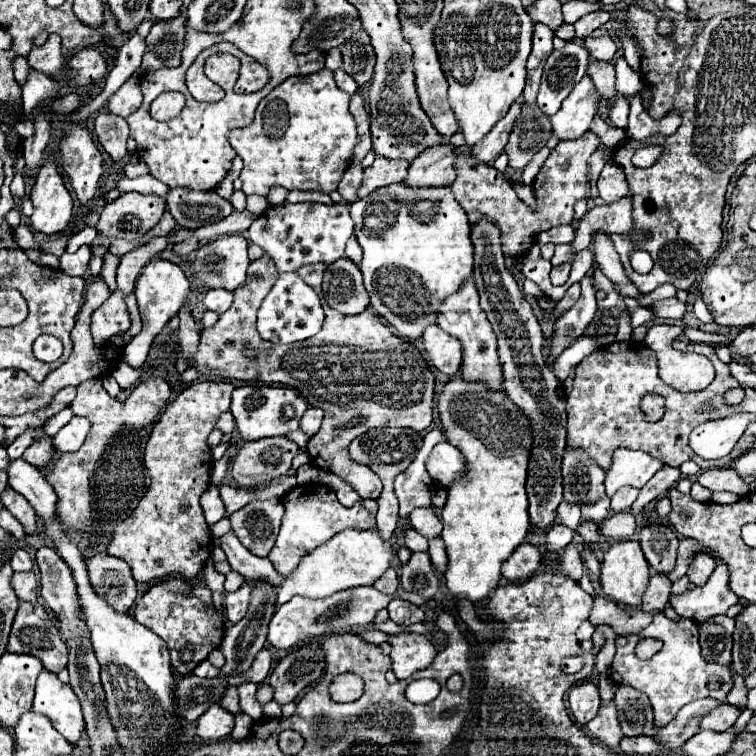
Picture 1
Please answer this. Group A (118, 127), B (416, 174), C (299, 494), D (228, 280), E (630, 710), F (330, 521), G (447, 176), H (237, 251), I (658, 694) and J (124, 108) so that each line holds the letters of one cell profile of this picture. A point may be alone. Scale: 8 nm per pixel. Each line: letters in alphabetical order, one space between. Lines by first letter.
A
B G
C F
D H
E
I
J

